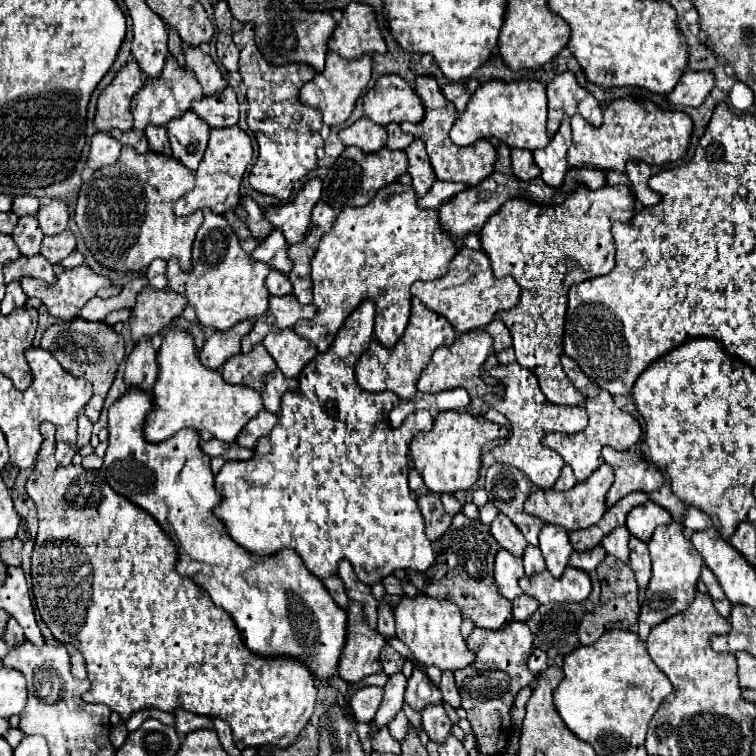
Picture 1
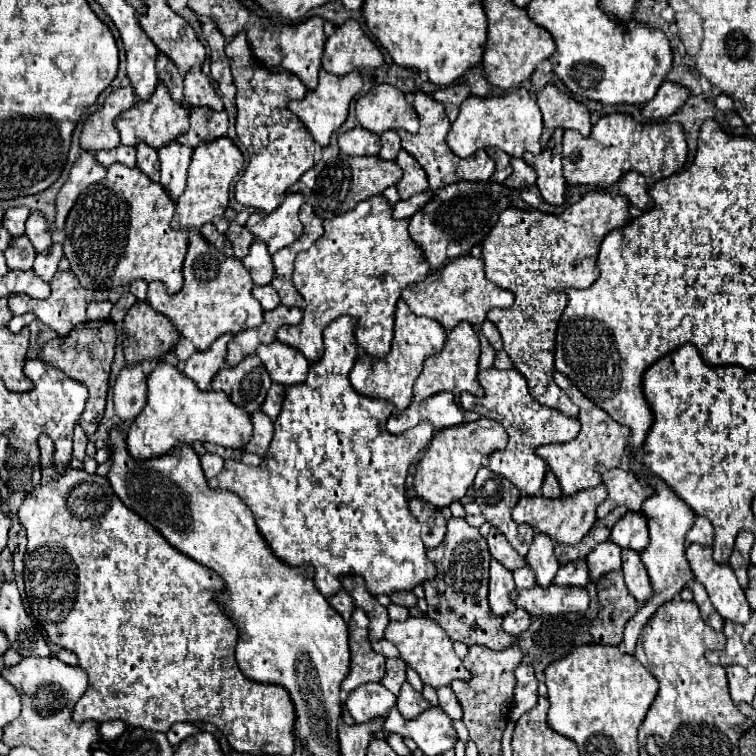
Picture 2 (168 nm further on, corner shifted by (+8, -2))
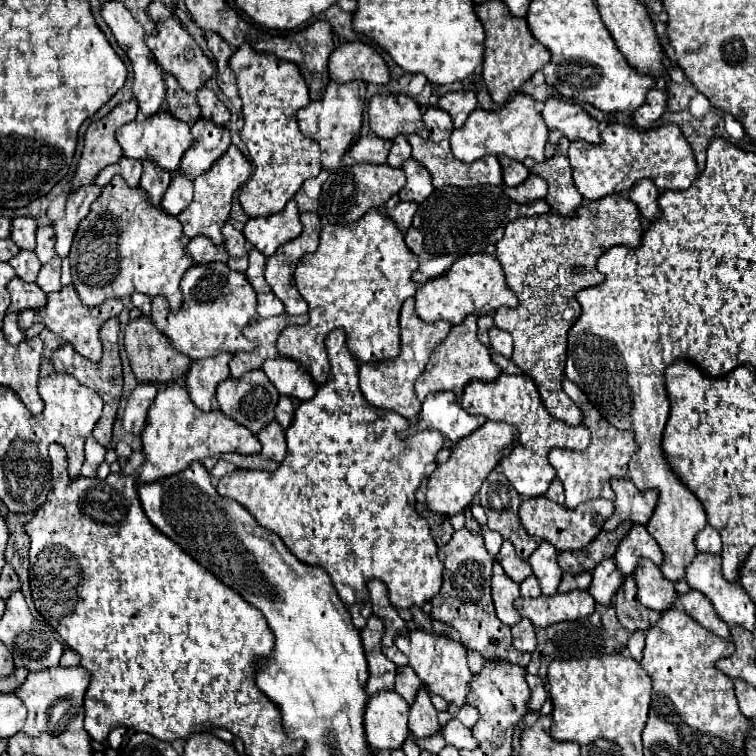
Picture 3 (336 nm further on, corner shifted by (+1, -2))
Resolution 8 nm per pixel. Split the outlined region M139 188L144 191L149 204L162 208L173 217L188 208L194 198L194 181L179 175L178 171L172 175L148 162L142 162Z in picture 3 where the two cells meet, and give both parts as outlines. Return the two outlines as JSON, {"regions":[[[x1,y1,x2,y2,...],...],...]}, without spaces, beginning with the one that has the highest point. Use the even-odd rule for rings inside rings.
{"regions":[[[142,162,142,176,139,188,147,196,148,203,160,207,165,191,172,181,172,174,154,167,152,163]],[[175,172,165,195,161,200,160,208,170,216,176,217,189,207,194,198,194,181]]]}

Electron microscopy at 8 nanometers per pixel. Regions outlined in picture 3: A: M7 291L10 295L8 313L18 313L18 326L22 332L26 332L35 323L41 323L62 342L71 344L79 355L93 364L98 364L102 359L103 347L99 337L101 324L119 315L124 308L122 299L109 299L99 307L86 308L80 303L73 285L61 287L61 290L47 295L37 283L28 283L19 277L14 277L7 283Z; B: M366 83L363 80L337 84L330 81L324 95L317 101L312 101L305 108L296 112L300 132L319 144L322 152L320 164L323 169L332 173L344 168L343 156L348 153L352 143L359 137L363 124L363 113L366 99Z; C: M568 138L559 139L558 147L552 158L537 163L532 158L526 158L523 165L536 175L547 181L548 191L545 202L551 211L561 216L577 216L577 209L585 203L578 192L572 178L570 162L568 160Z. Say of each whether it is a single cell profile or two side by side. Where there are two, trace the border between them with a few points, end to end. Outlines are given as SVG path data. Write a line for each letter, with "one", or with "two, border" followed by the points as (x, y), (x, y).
A: two, border (47, 295), (45, 304), (41, 309), (23, 310), (18, 313)
B: one
C: one

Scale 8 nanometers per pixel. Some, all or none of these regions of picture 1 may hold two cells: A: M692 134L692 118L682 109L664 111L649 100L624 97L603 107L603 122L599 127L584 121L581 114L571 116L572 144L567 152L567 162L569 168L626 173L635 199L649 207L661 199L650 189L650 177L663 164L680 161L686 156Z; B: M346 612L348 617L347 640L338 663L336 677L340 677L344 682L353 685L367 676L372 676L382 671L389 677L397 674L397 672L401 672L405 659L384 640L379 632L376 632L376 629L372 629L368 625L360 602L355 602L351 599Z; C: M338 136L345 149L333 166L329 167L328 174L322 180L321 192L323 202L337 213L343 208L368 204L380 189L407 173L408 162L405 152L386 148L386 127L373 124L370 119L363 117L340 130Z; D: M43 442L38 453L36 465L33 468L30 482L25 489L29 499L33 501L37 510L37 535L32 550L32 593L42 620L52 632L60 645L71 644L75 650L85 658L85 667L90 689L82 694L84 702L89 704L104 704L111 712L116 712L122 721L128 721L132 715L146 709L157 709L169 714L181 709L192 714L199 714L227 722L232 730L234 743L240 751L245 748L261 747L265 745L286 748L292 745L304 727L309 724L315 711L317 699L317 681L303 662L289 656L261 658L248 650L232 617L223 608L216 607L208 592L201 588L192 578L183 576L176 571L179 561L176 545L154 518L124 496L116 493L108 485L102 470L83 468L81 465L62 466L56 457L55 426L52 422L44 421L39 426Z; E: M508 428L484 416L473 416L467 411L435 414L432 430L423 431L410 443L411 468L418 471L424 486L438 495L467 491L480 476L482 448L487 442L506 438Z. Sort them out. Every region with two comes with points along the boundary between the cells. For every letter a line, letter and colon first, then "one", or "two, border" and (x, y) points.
A: two, border (655, 168), (644, 161), (631, 159), (624, 166), (625, 172)
B: two, border (386, 642), (379, 654), (380, 665), (383, 670)
C: two, border (345, 147), (347, 145), (355, 145), (366, 152), (385, 147)
D: one
E: one

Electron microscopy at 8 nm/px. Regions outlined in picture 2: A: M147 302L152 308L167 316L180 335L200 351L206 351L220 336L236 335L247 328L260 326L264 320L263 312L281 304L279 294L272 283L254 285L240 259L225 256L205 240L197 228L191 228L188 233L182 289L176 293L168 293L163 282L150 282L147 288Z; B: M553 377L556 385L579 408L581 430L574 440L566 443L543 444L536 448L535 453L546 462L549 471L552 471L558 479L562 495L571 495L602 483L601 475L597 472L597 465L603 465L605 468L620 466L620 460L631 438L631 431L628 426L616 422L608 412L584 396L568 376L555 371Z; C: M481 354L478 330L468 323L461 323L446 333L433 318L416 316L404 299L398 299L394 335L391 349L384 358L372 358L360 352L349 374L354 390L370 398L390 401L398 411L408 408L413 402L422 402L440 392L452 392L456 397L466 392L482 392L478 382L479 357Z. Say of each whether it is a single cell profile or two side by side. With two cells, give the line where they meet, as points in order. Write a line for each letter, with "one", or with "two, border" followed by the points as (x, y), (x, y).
A: two, border (255, 285), (251, 293), (265, 310)
B: one
C: two, border (447, 333), (442, 347), (422, 364), (421, 370), (412, 384), (413, 401)

